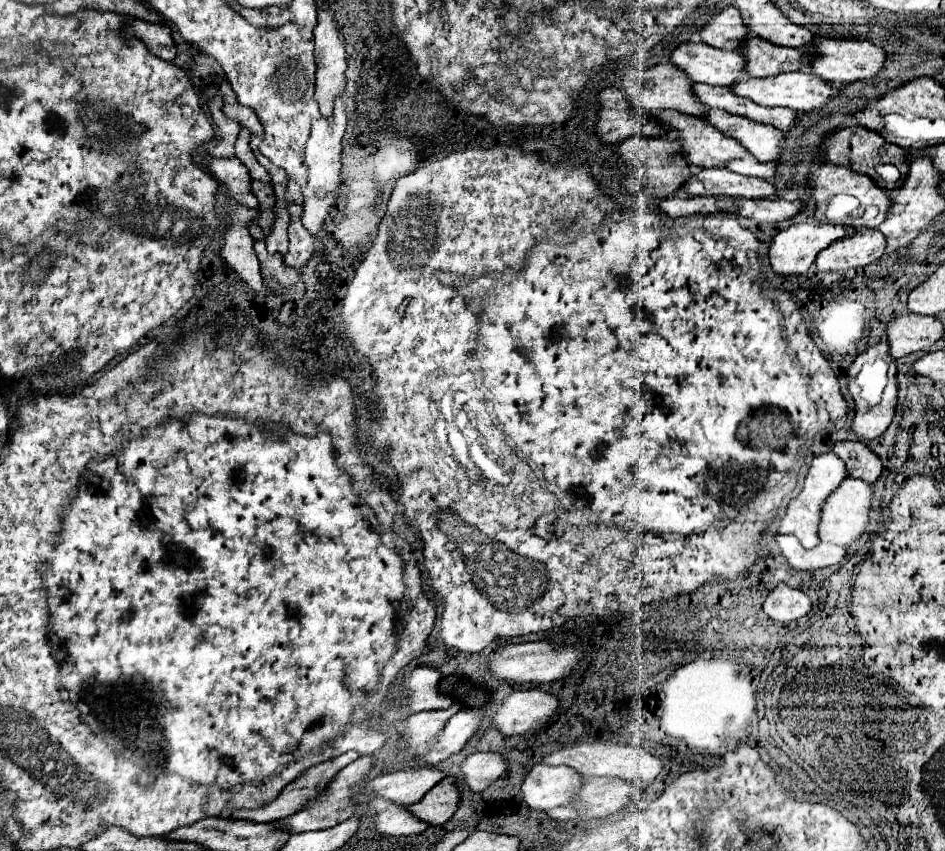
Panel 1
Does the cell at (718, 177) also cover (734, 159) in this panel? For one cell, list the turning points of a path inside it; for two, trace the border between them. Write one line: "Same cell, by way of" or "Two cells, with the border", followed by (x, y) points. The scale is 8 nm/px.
Two cells, with the border (701, 169), (728, 168), (728, 170), (732, 170), (732, 172), (737, 172), (738, 174), (744, 176), (761, 178), (773, 182)

